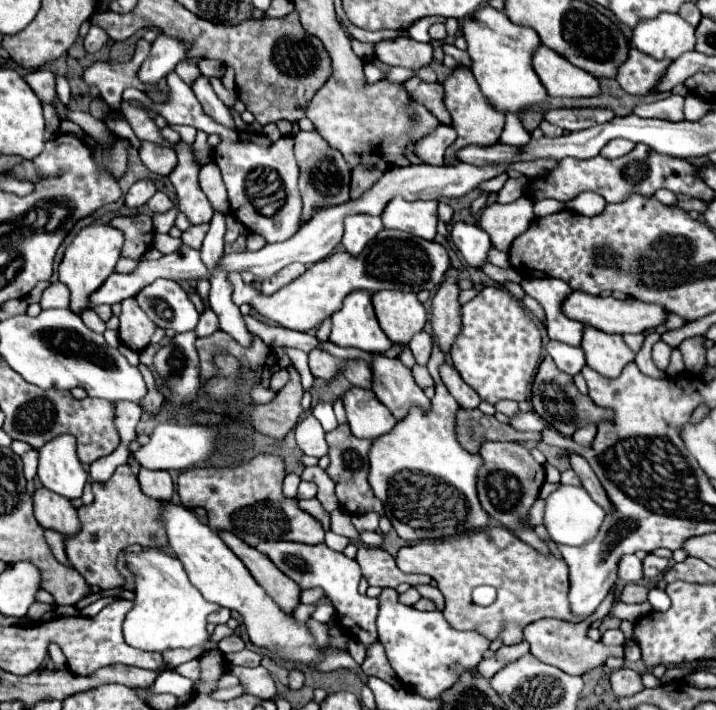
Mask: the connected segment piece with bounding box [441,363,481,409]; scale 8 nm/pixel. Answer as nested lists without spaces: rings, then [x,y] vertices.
[[[447,363],[441,365],[441,379],[461,409],[477,409],[479,407],[481,397],[467,383],[463,383],[461,375],[457,375],[457,369],[449,367]]]

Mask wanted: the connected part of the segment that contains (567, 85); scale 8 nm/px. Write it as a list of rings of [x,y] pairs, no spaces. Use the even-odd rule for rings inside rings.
[[[545,45],[537,47],[531,65],[551,97],[595,97],[601,93],[593,75],[571,65]]]

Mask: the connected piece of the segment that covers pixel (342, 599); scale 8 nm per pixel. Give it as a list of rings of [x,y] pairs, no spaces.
[[[265,541],[257,543],[257,551],[269,555],[269,559],[289,577],[293,579],[301,589],[323,589],[325,597],[331,599],[335,611],[337,611],[337,625],[353,637],[359,639],[365,647],[379,641],[377,637],[377,611],[379,611],[379,599],[369,599],[367,595],[359,595],[359,565],[355,559],[345,557],[343,553],[337,553],[329,549],[325,543],[321,545],[301,545],[291,541]]]

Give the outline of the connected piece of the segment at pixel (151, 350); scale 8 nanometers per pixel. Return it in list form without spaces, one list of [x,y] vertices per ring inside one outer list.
[[[161,341],[161,343],[151,343],[149,347],[143,349],[143,351],[141,351],[141,363],[153,370],[153,355],[157,353],[157,349],[159,349],[163,343],[165,343],[165,341]]]

